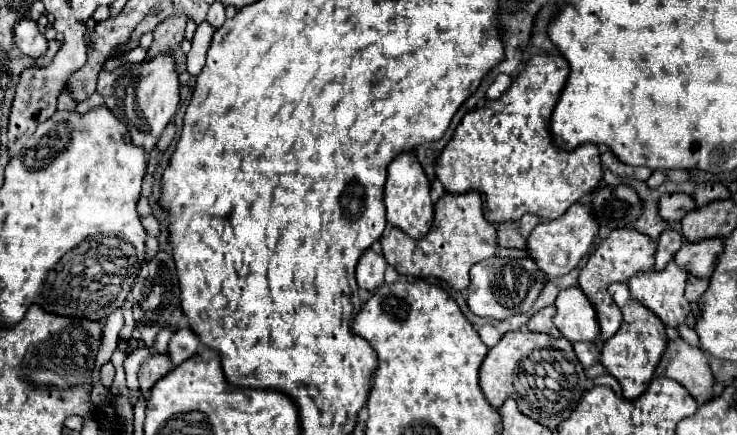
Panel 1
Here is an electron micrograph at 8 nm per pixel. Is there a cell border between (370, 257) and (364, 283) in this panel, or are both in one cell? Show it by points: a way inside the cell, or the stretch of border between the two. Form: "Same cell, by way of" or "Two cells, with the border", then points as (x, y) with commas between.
Same cell, by way of (365, 270)

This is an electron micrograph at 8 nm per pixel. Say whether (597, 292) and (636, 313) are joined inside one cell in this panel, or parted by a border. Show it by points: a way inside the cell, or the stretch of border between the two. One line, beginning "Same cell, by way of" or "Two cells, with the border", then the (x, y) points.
Two cells, with the border (600, 344), (615, 335), (623, 322), (622, 311), (608, 292), (609, 285), (611, 283), (628, 282)

